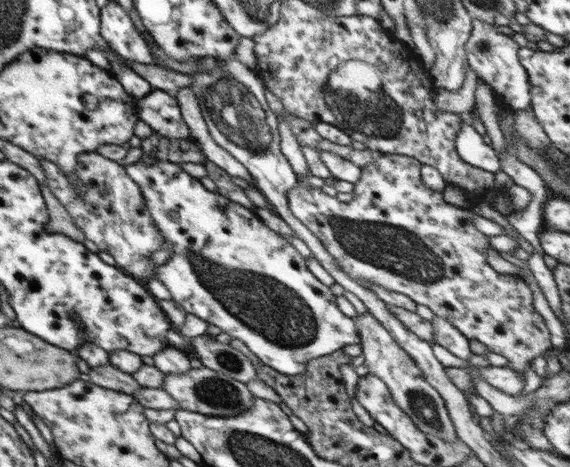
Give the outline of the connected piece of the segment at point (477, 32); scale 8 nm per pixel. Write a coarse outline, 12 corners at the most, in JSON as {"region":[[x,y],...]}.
{"region":[[480,19],[466,60],[510,111],[531,105],[521,48]]}

